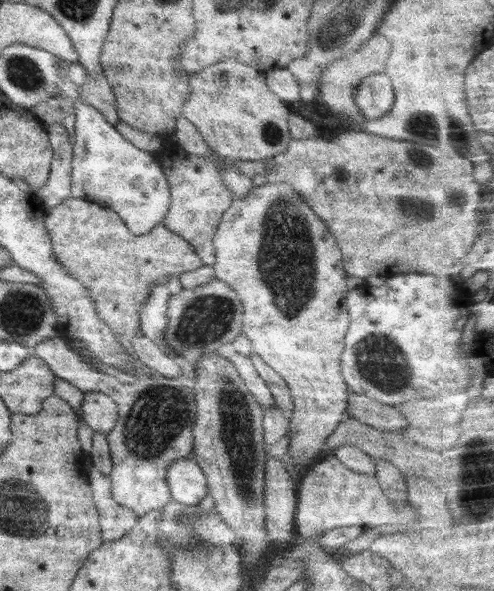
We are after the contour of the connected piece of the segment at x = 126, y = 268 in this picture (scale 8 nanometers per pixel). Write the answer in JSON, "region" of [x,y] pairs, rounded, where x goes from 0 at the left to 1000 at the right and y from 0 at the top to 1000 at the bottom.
{"region":[[[146,332],[93,354],[89,384],[101,398],[109,438],[170,482],[198,536],[249,579],[289,563],[283,526],[300,513],[308,486],[336,484],[344,469],[397,459],[411,448],[389,415],[330,379],[291,398],[271,398],[235,359]]]}

